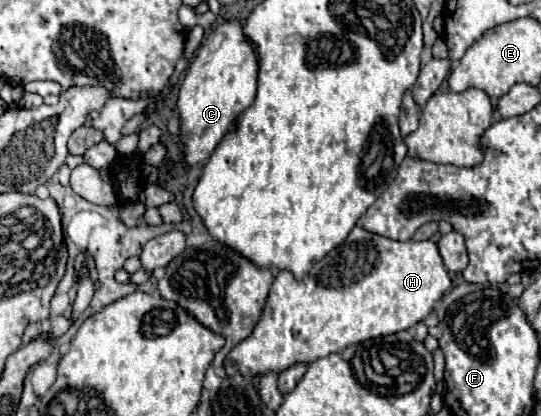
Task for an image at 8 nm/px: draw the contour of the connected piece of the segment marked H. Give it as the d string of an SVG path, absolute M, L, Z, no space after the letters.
M354 226L338 248L316 262L302 282L286 270L280 270L276 276L278 278L274 278L266 306L252 334L238 342L226 356L226 364L232 364L242 376L262 376L268 372L280 374L292 364L312 364L318 358L324 358L332 352L342 352L344 348L360 344L368 338L408 330L424 320L442 294L452 286L438 254L438 246L432 240L398 242L372 234L360 226Z

